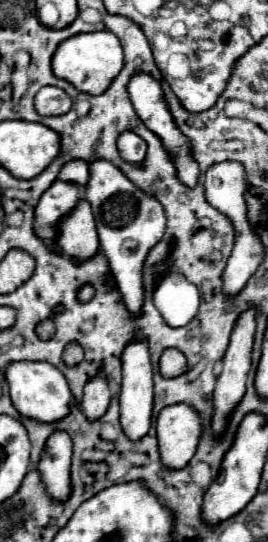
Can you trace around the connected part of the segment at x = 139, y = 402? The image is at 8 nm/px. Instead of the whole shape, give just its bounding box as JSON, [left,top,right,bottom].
[120,341,154,441]

